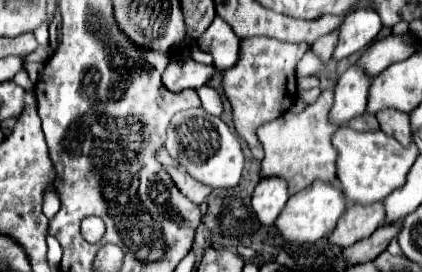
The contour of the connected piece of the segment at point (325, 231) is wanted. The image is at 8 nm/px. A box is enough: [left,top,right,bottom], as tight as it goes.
[276,180,346,242]

